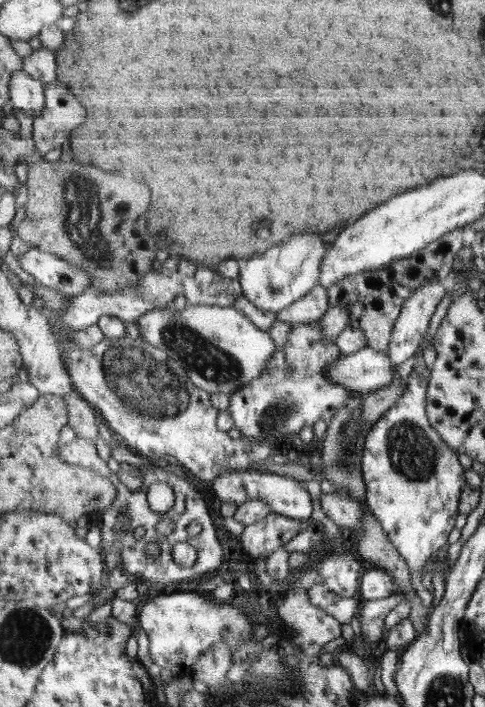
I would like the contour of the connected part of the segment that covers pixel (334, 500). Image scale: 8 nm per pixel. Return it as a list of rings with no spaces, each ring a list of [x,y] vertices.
[[[337,493],[321,494],[321,496],[323,510],[343,530],[349,530],[353,535],[355,530],[360,530],[364,526],[362,504],[357,499]]]

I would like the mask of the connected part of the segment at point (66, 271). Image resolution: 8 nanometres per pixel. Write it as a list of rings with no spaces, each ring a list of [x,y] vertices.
[[[35,247],[24,253],[18,258],[21,269],[46,287],[63,291],[73,297],[91,288],[87,287],[91,284],[91,278],[86,272],[79,270],[77,266],[70,266],[55,254]]]

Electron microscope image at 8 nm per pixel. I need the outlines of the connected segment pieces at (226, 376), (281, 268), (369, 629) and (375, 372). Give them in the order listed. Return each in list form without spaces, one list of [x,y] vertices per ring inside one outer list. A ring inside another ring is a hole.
[[[215,305],[190,306],[183,310],[176,310],[173,306],[156,306],[137,320],[140,336],[144,345],[150,348],[166,350],[192,379],[195,386],[206,390],[210,394],[223,392],[230,396],[243,385],[262,376],[268,370],[268,362],[274,357],[278,344],[271,338],[269,331],[263,332],[258,326],[235,306],[222,307]]]
[[[297,234],[289,242],[267,250],[261,256],[241,260],[239,281],[243,294],[257,308],[279,313],[296,300],[307,296],[320,284],[323,260],[327,258],[331,244],[325,244],[321,234]]]
[[[396,592],[389,598],[363,602],[359,617],[362,641],[354,645],[353,649],[361,652],[364,648],[371,648],[373,642],[379,642],[383,638],[383,634],[385,634],[388,614],[403,601],[407,601],[404,594]]]
[[[365,347],[339,357],[328,368],[328,378],[351,390],[370,393],[391,384],[397,378],[394,364],[388,353]]]

